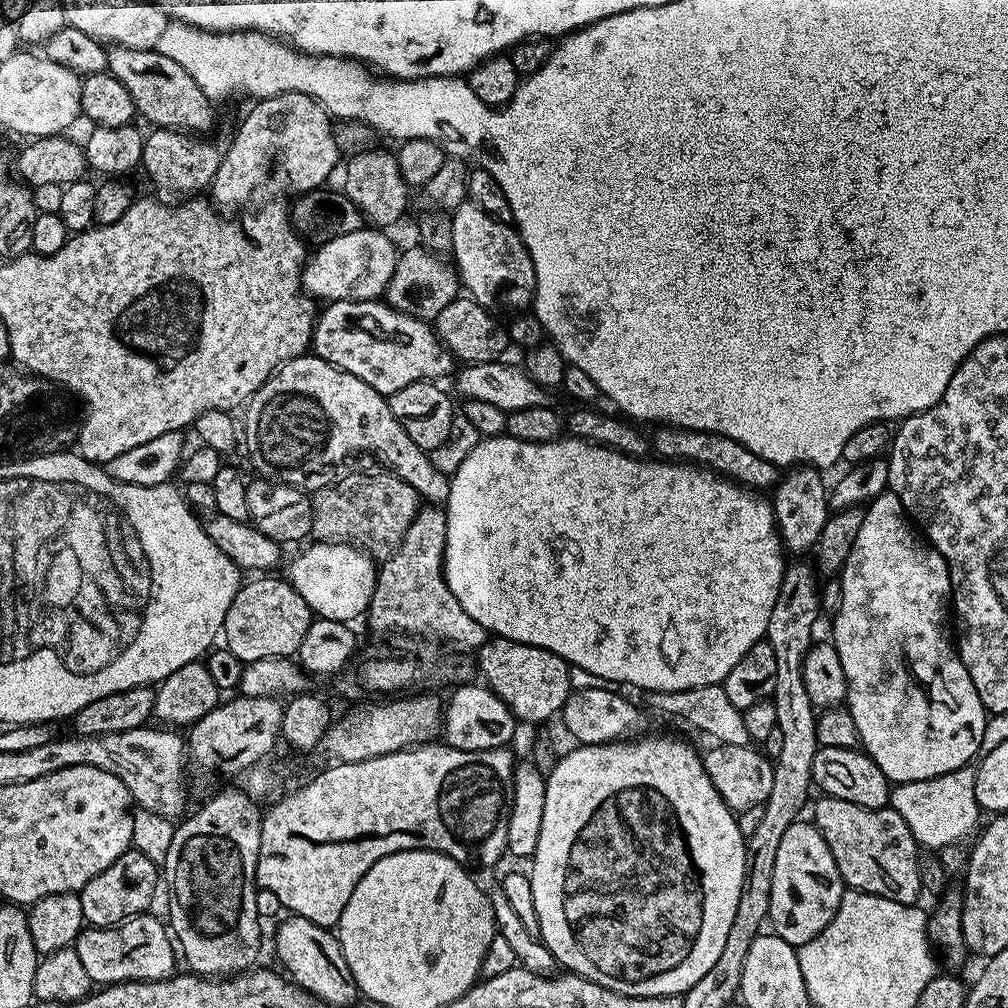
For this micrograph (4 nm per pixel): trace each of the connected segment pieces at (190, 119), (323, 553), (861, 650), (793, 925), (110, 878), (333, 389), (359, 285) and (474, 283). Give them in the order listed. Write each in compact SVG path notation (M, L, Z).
M129 48L107 49L108 71L130 90L130 98L134 102L137 113L149 120L149 125L157 128L170 128L177 132L189 134L208 134L212 128L213 101L202 94L198 82L178 66L178 62L166 58L162 53L149 50L139 52Z
M312 542L288 564L286 579L302 594L306 606L321 620L356 622L368 610L376 585L377 565L367 552L339 542Z
M886 490L882 494L878 494L878 498L874 498L871 504L864 508L864 521L862 522L862 530L858 530L858 538L854 538L854 550L850 550L850 558L846 558L844 563L844 571L840 576L842 586L842 610L838 611L835 619L831 621L832 636L830 636L831 643L835 644L838 650L838 658L842 658L842 670L846 670L846 678L848 679L848 698L846 707L852 716L852 724L858 726L858 734L860 735L860 743L863 751L875 762L876 765L882 770L882 774L886 774L886 778L893 785L905 784L906 782L918 782L919 780L929 780L930 778L938 778L942 774L950 774L959 768L967 768L973 763L972 759L977 759L980 752L980 743L982 742L982 734L986 730L986 722L988 716L982 706L982 698L978 698L978 694L974 690L974 682L970 682L970 674L966 670L966 666L962 662L957 645L948 641L948 620L950 624L950 597L952 594L952 583L950 582L950 574L948 573L948 563L942 558L942 554L938 549L933 548L928 543L923 535L918 534L917 529L914 527L913 521L910 519L908 512L902 506L902 502L898 498L898 494L894 494L890 490Z
M797 819L786 834L782 834L774 861L774 886L770 886L768 920L770 928L772 924L771 931L793 946L818 938L818 934L830 926L846 891L834 854L830 854L830 846L826 846L826 838L822 838L815 823L805 820Z
M135 850L121 854L102 874L90 878L86 886L81 888L78 895L82 902L82 914L85 925L93 928L111 928L120 924L130 916L138 916L149 911L152 895L158 888L158 865Z
M314 354L296 356L285 364L243 405L244 424L242 420L242 448L248 451L248 460L257 477L277 484L300 484L307 476L328 468L331 464L340 464L347 456L355 452L369 452L381 460L387 471L394 472L414 486L421 501L432 506L447 505L450 494L451 479L438 471L432 464L431 455L423 452L402 430L398 418L390 410L387 399L374 386L366 386L362 378L346 370L328 364Z
M363 226L323 241L317 247L320 249L307 257L302 273L303 291L320 302L381 299L394 274L398 257L398 248L387 235L387 231Z
M465 202L459 204L452 215L453 246L450 253L454 261L454 267L459 272L460 283L466 289L467 295L478 301L481 306L489 310L496 308L520 308L516 310L528 310L533 307L536 295L536 275L534 274L534 262L532 255L526 250L526 246L520 241L520 234L512 224L503 224L495 220L486 210L482 210L479 204Z

